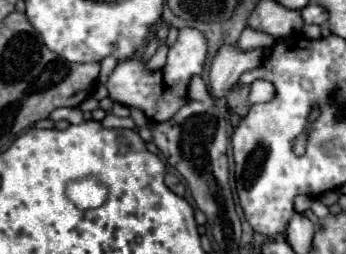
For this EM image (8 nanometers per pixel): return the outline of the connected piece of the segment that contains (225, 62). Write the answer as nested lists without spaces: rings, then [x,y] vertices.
[[[222,46],[212,62],[208,90],[214,100],[224,100],[230,88],[238,82],[238,78],[254,70],[262,64],[264,50],[256,48],[252,52],[240,52],[236,46]]]

